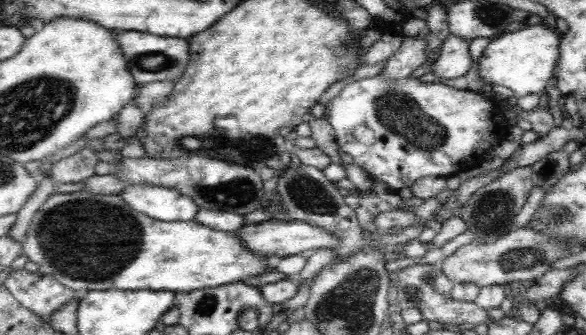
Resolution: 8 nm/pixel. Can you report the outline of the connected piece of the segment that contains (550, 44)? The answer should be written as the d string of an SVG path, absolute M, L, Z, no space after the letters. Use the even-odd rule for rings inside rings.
M531 26L516 32L493 37L478 60L477 70L485 84L491 84L517 98L526 94L539 94L552 75L559 52L559 38L553 30L545 26Z

